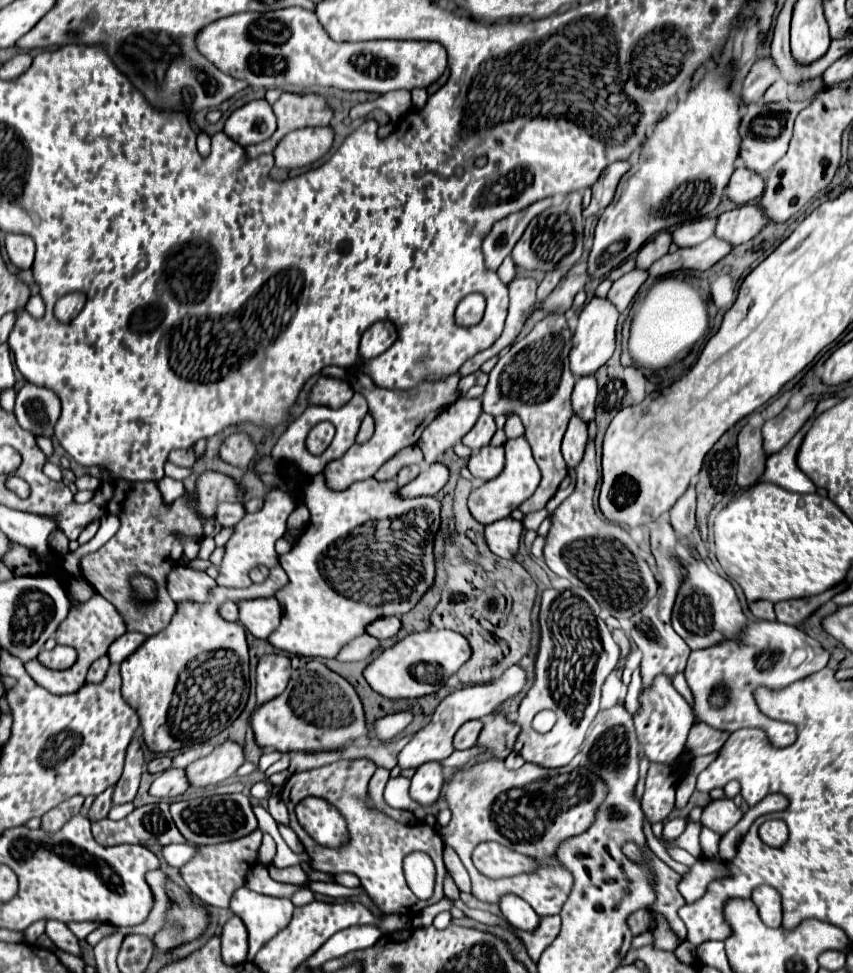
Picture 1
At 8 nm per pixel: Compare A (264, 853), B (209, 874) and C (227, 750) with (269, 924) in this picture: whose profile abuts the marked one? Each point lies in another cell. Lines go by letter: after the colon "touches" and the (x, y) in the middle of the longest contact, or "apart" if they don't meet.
A: apart
B: touches (232, 894)
C: apart

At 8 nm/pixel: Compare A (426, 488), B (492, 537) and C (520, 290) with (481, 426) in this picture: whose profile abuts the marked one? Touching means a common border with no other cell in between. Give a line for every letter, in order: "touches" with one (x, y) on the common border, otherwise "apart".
A: apart
B: apart
C: apart

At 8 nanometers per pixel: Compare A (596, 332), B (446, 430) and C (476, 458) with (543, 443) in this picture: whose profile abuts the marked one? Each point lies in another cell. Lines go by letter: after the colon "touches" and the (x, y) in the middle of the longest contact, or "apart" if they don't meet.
A: touches (568, 358)
B: touches (481, 405)
C: apart

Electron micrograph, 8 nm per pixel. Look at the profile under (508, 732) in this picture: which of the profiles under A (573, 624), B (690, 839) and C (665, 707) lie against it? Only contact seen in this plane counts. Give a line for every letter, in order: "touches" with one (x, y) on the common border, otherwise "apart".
A: touches (516, 736)
B: apart
C: apart

